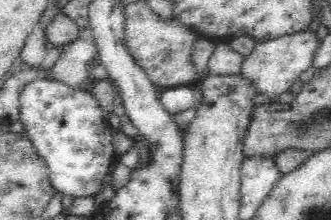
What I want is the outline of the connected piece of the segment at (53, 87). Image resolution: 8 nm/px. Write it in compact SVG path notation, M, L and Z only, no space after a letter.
M41 76L22 88L18 102L19 121L48 166L55 190L75 198L94 196L117 160L112 147L113 129L96 99L82 89Z

